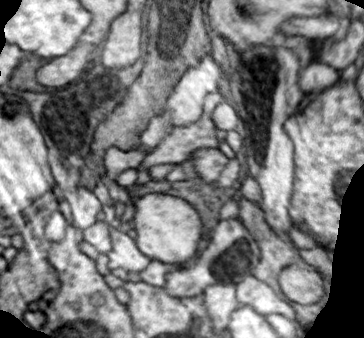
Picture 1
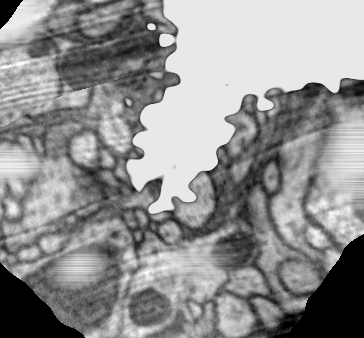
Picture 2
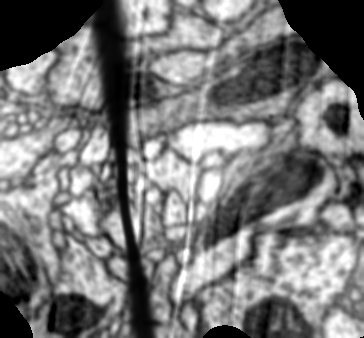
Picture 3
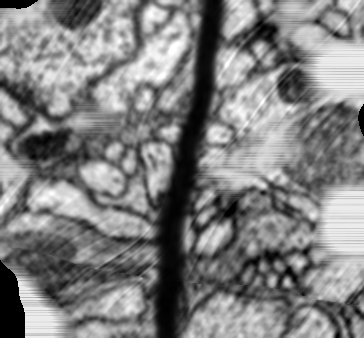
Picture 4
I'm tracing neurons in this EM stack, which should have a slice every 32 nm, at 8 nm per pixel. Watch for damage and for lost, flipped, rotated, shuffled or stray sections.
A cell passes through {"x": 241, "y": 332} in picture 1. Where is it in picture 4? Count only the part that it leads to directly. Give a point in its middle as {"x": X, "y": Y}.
{"x": 233, "y": 15}

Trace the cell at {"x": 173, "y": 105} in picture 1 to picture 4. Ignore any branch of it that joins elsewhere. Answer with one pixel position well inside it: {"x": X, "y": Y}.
{"x": 61, "y": 196}

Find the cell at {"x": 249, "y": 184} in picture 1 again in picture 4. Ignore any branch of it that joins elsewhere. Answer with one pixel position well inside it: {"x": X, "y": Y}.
{"x": 145, "y": 101}

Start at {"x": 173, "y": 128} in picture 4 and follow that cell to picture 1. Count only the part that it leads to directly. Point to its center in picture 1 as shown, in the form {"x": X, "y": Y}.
{"x": 229, "y": 176}

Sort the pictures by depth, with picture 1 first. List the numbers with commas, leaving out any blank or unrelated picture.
1, 3, 2, 4

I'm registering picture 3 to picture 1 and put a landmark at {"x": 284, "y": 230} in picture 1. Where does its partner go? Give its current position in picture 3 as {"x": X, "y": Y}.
{"x": 180, "y": 298}

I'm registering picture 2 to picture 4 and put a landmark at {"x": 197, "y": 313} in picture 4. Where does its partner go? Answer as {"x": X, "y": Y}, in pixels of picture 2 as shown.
{"x": 57, "y": 84}

